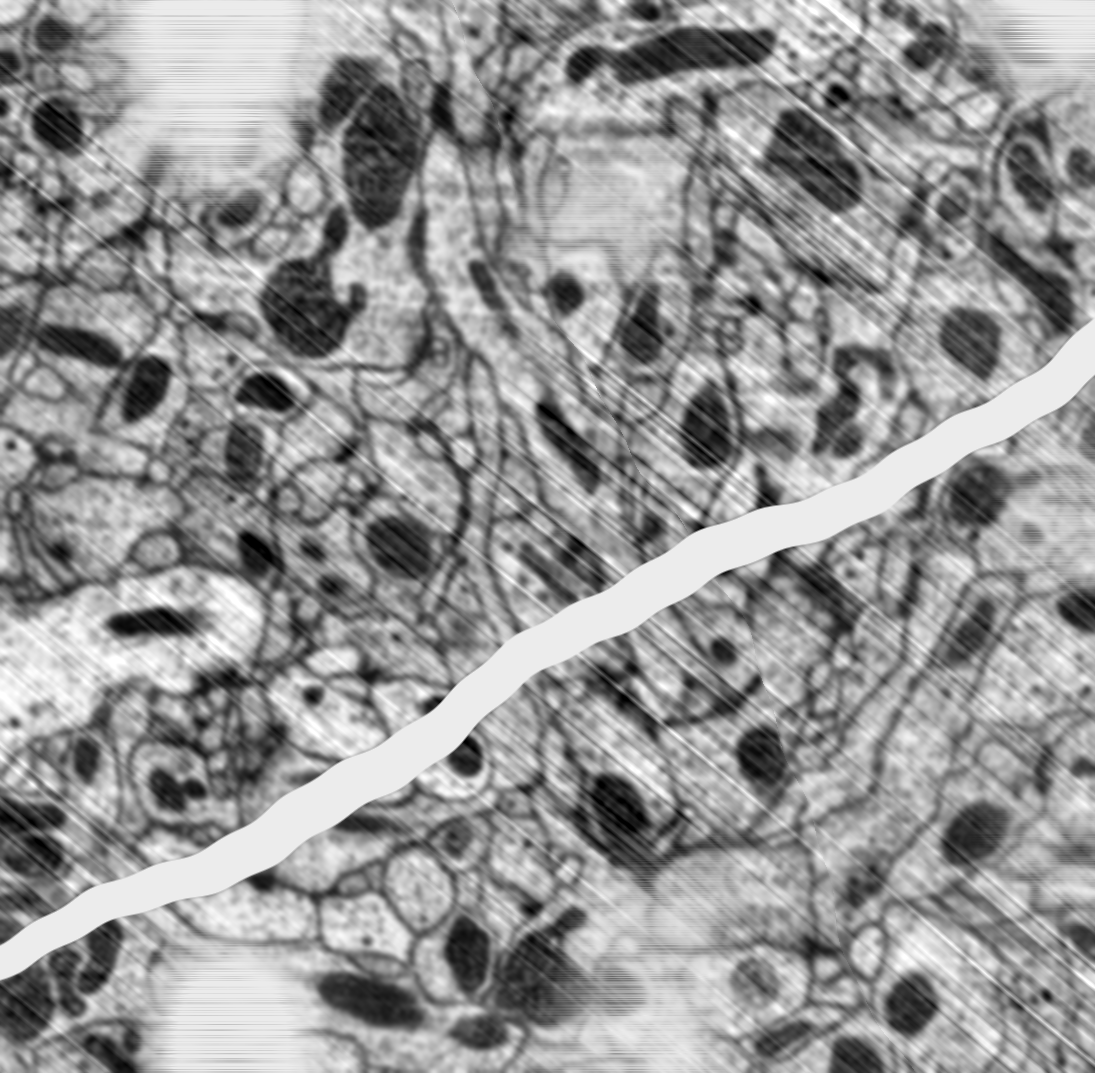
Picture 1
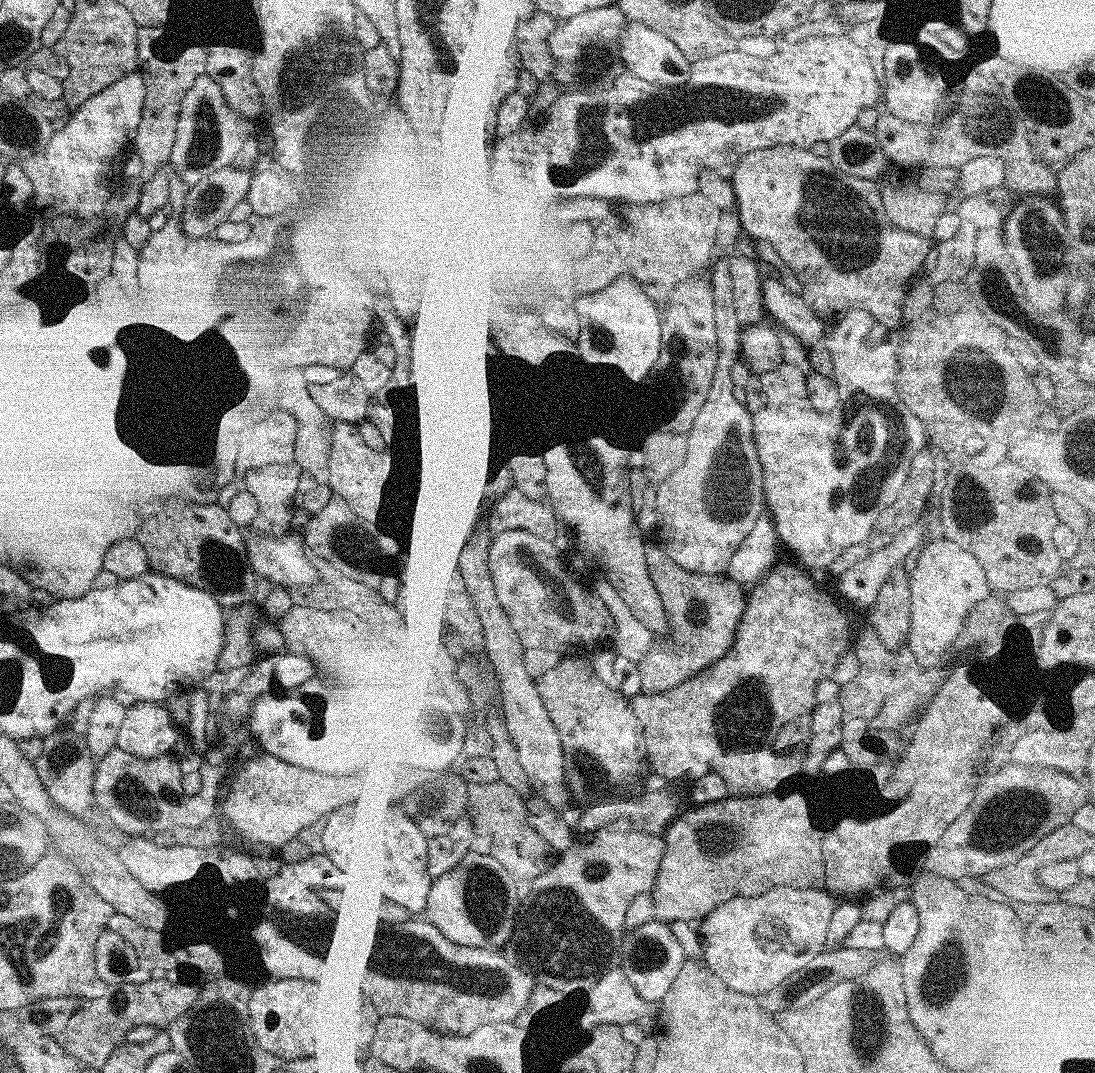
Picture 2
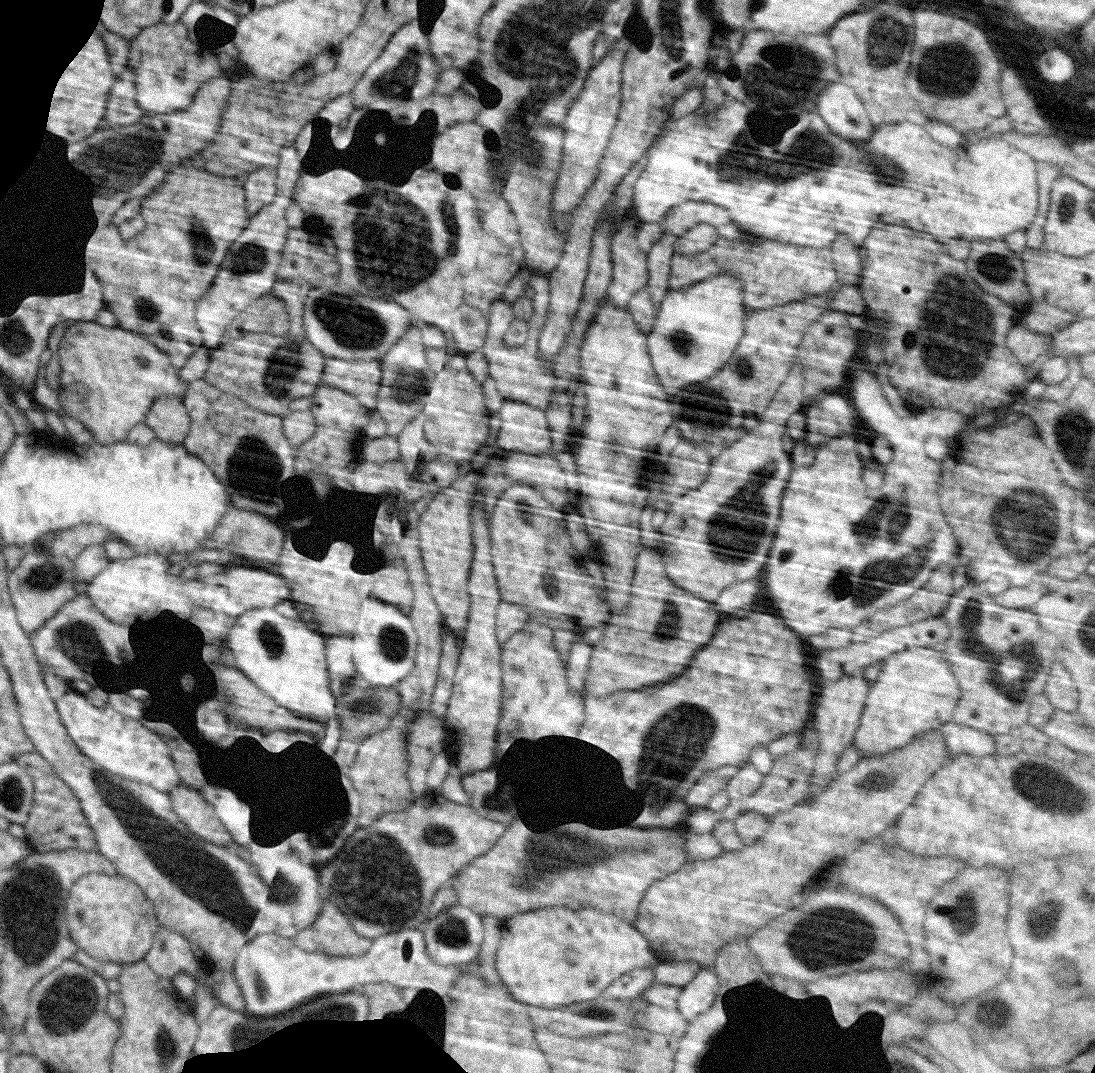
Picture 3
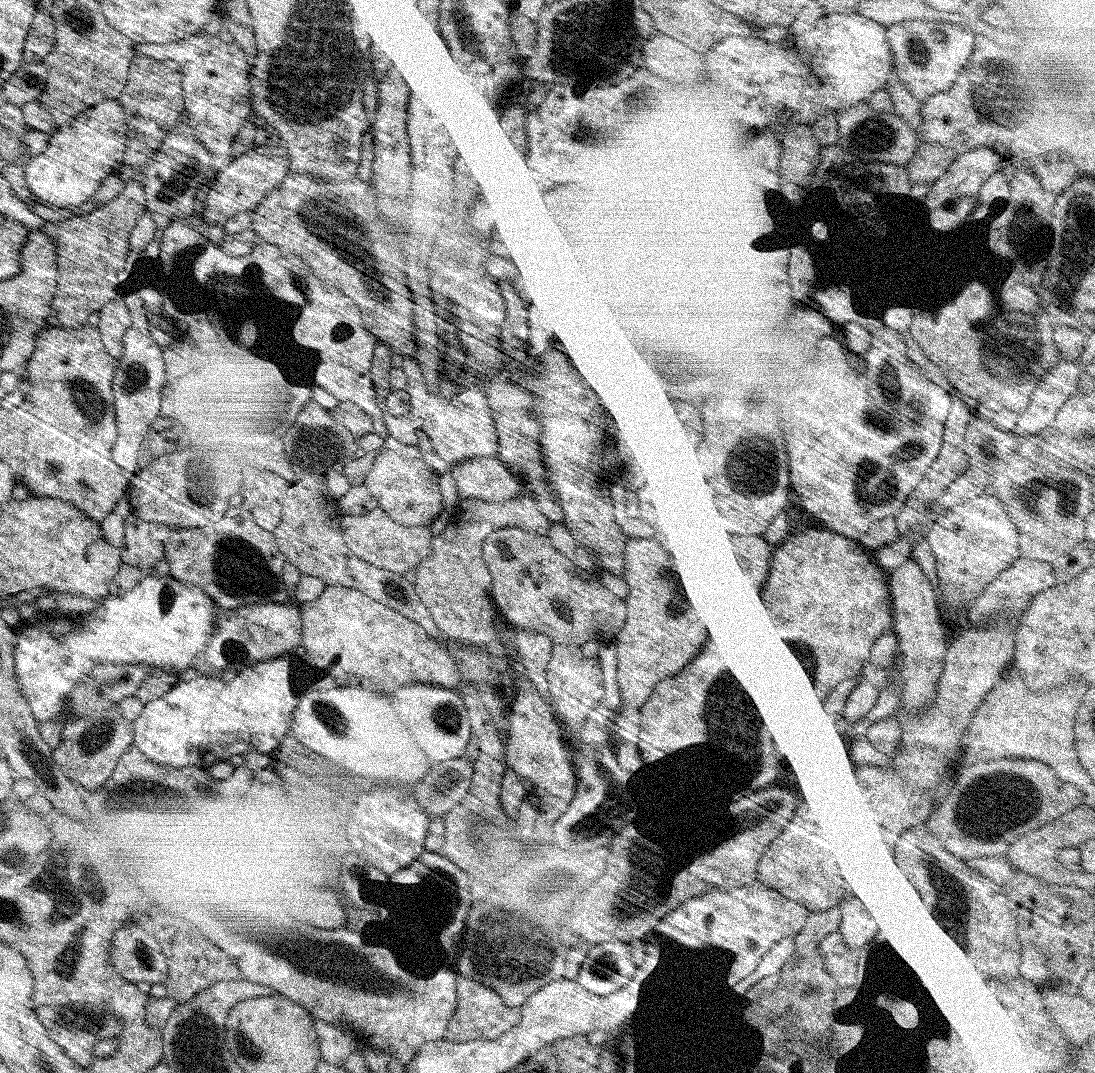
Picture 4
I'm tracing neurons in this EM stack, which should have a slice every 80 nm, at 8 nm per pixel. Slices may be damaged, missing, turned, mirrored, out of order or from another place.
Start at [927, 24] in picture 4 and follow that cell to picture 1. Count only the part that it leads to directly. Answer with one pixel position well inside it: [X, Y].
[915, 43]

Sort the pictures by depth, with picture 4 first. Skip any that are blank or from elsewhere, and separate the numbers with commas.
4, 3, 2, 1

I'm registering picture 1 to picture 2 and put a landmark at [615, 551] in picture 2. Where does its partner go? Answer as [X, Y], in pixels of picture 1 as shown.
[610, 541]

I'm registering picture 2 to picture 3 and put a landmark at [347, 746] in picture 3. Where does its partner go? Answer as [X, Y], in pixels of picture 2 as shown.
[436, 839]

